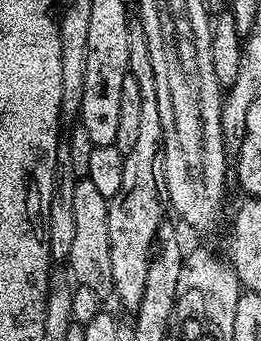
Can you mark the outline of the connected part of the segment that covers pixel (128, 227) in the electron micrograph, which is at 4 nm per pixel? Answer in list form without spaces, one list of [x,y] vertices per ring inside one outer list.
[[[141,21],[130,24],[128,40],[128,64],[130,73],[140,88],[140,133],[136,145],[125,151],[124,177],[120,192],[109,199],[108,240],[112,244],[113,291],[118,294],[130,312],[137,311],[140,296],[144,292],[144,279],[148,276],[150,252],[154,249],[154,236],[162,226],[168,210],[166,177],[164,176],[164,124],[160,120],[160,104],[156,104],[156,72],[152,72],[152,52],[148,52],[148,40],[144,36]]]

